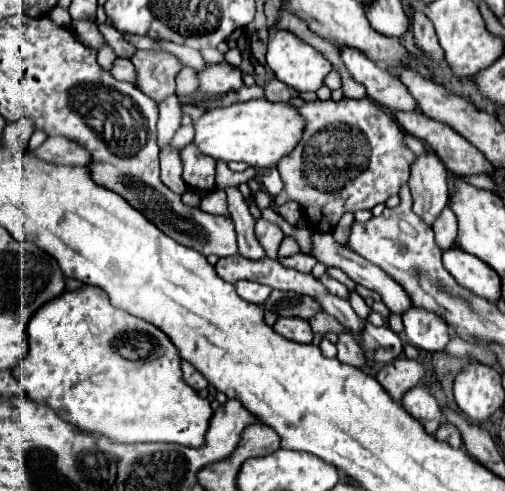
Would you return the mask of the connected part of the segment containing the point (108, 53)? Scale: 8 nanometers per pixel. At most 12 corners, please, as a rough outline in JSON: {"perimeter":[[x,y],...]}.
{"perimeter":[[112,48],[98,50],[98,64],[110,70],[116,54]]}

